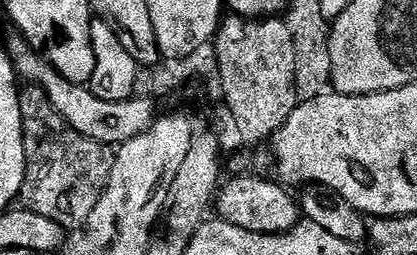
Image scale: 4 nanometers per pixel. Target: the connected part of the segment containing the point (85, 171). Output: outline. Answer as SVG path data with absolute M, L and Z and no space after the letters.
M20 87L19 105L25 142L22 203L45 218L53 218L62 228L78 230L93 214L93 206L109 182L112 153L108 145L93 142L68 126L40 88Z

